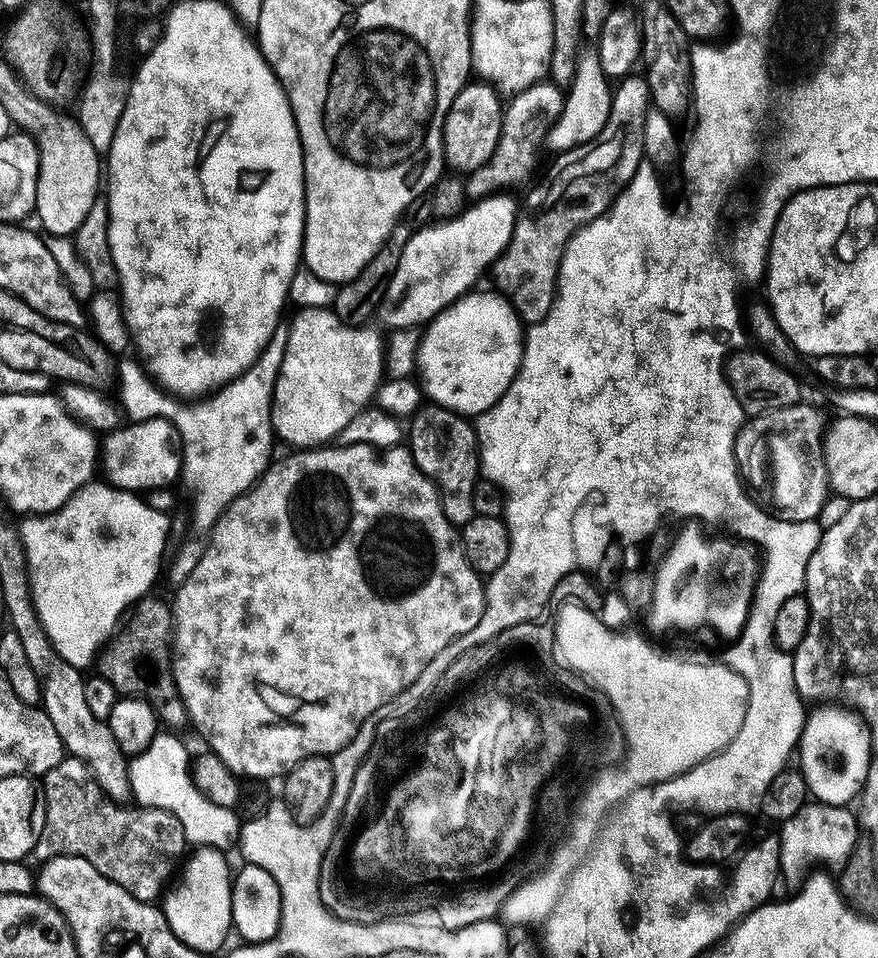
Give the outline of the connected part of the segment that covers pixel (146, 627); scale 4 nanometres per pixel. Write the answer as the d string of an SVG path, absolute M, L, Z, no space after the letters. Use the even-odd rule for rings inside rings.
M149 594L137 600L119 625L118 631L99 653L99 675L105 676L121 697L147 697L161 709L177 707L180 695L172 677L170 663L173 627L172 609L167 599L159 600L156 594Z

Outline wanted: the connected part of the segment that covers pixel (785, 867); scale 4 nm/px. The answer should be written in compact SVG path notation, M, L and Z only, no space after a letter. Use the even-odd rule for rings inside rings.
M808 802L793 817L783 821L779 828L780 874L785 876L791 886L803 885L815 864L825 864L835 870L843 869L858 843L857 813L843 804Z

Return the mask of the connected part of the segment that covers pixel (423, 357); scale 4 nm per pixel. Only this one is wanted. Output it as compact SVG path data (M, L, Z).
M473 290L466 296L460 296L428 321L416 352L416 372L420 376L419 387L423 395L441 404L444 407L441 409L465 418L481 416L498 402L498 398L502 398L502 394L506 394L510 382L516 377L516 371L520 369L520 355L524 353L522 321L512 309L511 302L495 290L480 291Z

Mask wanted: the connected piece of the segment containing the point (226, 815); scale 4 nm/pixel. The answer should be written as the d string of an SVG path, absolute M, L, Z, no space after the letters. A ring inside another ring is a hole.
M160 730L148 748L133 755L128 765L132 797L141 808L157 808L174 814L182 822L184 839L196 848L214 847L221 850L237 847L242 825L236 812L226 806L218 806L202 794L192 781L188 748L172 732Z

